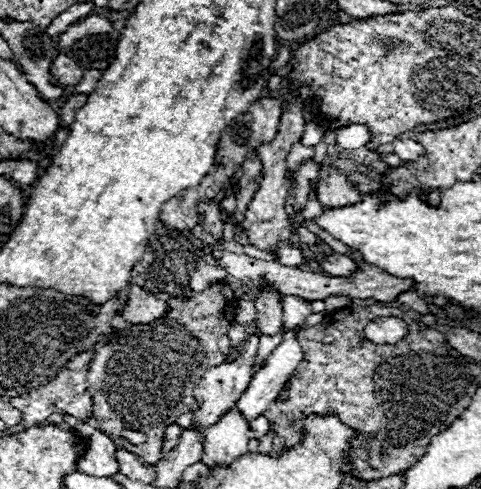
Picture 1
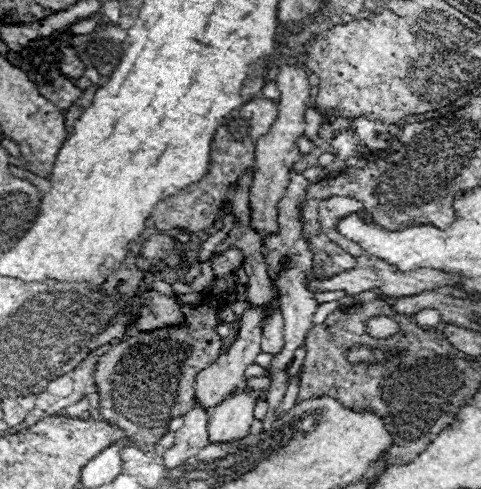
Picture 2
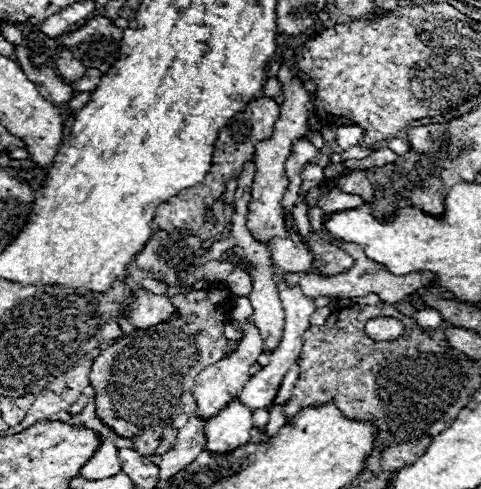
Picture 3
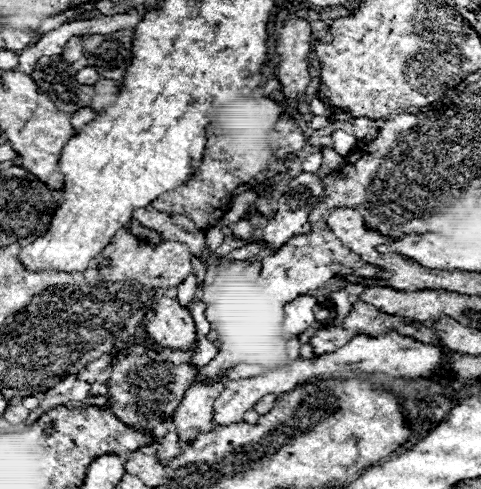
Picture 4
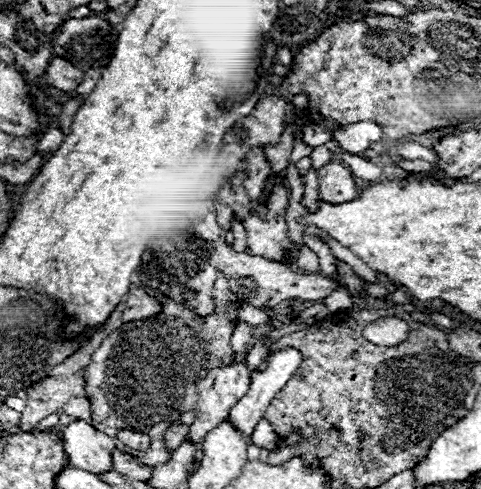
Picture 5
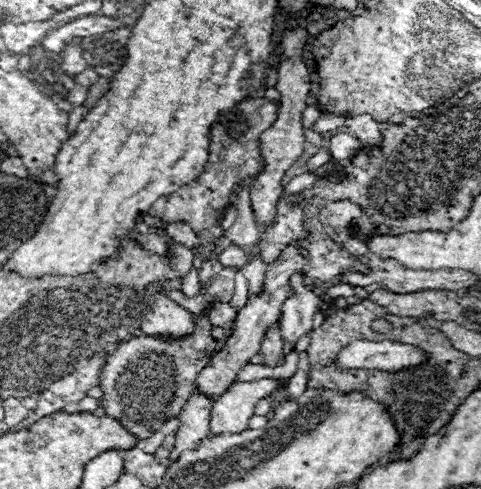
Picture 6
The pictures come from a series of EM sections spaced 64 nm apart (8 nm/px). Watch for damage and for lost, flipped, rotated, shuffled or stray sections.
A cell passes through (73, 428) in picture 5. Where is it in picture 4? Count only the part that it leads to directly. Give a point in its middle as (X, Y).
(105, 473)

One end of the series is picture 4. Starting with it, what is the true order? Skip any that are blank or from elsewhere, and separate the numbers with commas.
4, 6, 2, 3, 1, 5

